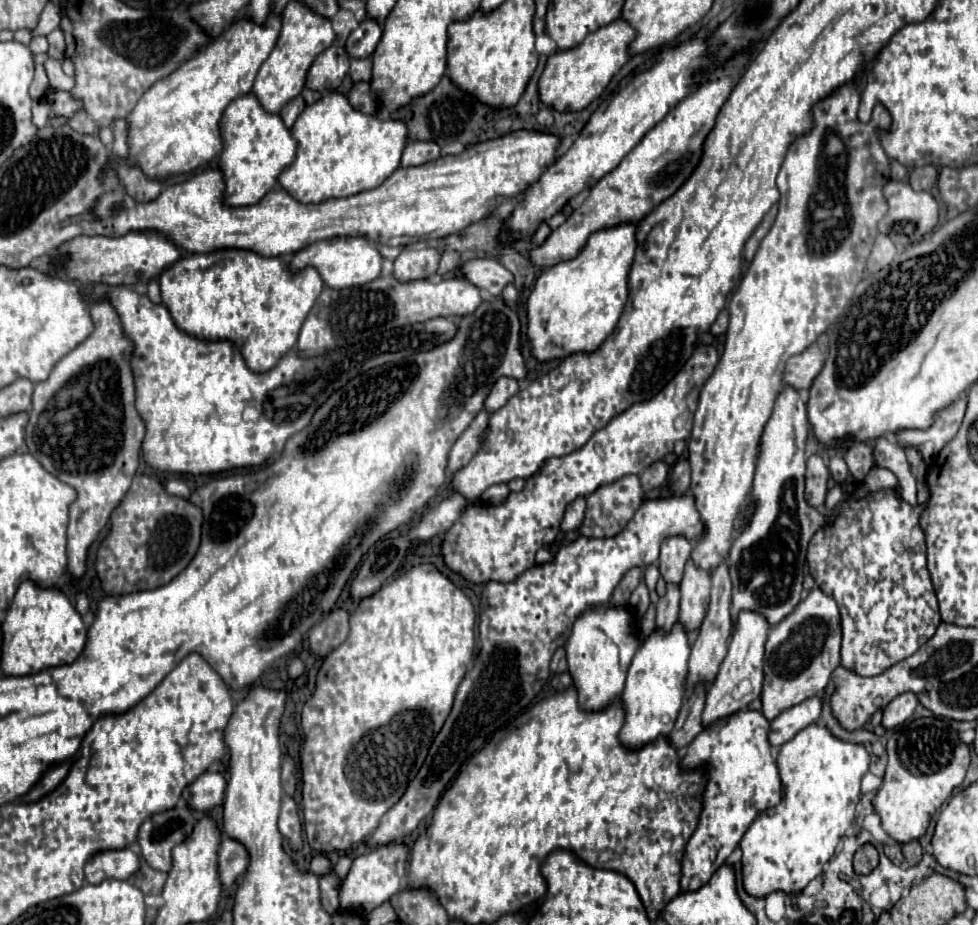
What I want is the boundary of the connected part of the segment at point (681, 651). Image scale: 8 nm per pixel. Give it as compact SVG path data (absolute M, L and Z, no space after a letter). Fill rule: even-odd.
M676 621L670 631L656 627L652 635L640 645L630 663L626 687L622 693L626 721L620 731L620 741L626 747L632 749L642 747L654 741L658 735L668 735L672 731L680 705L684 703L684 697L688 693L686 691L688 657L690 657L690 639L688 631L680 621Z

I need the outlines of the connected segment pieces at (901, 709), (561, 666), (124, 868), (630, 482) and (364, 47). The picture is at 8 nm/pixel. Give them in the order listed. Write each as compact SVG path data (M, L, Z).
M902 693L896 699L892 699L888 703L888 707L884 709L884 717L882 717L882 725L886 729L894 729L896 725L902 725L916 709L918 705L918 697L914 693Z
M564 647L556 649L556 653L552 655L552 665L550 665L550 671L552 673L562 673L566 671L568 665L566 665L566 653L564 653Z
M132 849L100 851L84 867L88 883L100 883L108 877L130 879L140 867L140 859Z
M626 475L614 483L602 485L600 489L596 489L596 493L590 493L586 497L586 515L582 525L578 527L578 533L584 537L596 537L596 539L614 537L632 519L632 515L642 505L642 501L644 501L644 491L638 475Z
M364 19L358 29L346 39L346 51L350 57L370 57L382 37L382 29L374 19Z

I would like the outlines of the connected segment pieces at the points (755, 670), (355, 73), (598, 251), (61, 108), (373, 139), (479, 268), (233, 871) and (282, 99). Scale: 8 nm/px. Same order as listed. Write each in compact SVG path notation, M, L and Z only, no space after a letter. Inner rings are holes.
M740 611L734 623L734 633L730 639L730 647L728 647L728 655L724 657L720 671L714 679L714 683L708 689L708 697L706 697L706 705L704 705L704 713L702 713L702 721L704 725L712 725L718 719L724 719L740 709L746 709L750 701L754 701L756 697L760 697L762 691L762 681L764 681L764 645L768 639L768 631L770 631L770 623L766 621L764 615L756 613L756 611ZM748 679L752 689L748 695L744 695L742 699L734 697L734 689L738 687L740 681Z
M352 59L350 61L350 77L354 83L370 81L372 77L372 59Z
M624 223L592 233L574 259L544 269L536 279L528 297L528 339L538 361L594 351L614 331L628 301L628 273L638 245L636 227L638 223Z
M50 91L46 95L48 103L50 103L50 111L52 115L64 115L70 117L76 109L80 109L80 103L76 99L72 99L72 95L68 91Z
M328 93L314 105L308 105L290 133L298 141L296 159L280 173L278 183L300 203L320 203L376 189L400 167L400 157L408 141L402 121L354 111L342 93Z
M470 259L464 263L462 273L470 283L488 291L494 297L500 297L502 289L508 283L514 283L514 275L496 259Z
M224 837L218 851L220 885L228 889L238 879L238 875L246 871L246 867L248 867L248 851L244 849L244 845L240 845L234 839Z
M290 1L282 11L282 31L276 41L276 47L260 67L252 85L252 93L256 95L260 105L264 105L268 113L278 113L292 97L300 95L300 91L304 89L306 73L314 57L320 55L324 49L328 49L334 41L336 33L328 19L310 11L302 1Z

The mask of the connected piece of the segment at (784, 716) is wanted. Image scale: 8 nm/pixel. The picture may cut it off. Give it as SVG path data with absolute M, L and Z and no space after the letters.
M808 697L800 705L794 705L794 707L782 711L772 721L772 727L770 727L770 743L772 743L772 747L784 745L798 731L802 731L810 723L816 723L820 713L822 713L822 699L820 697Z

